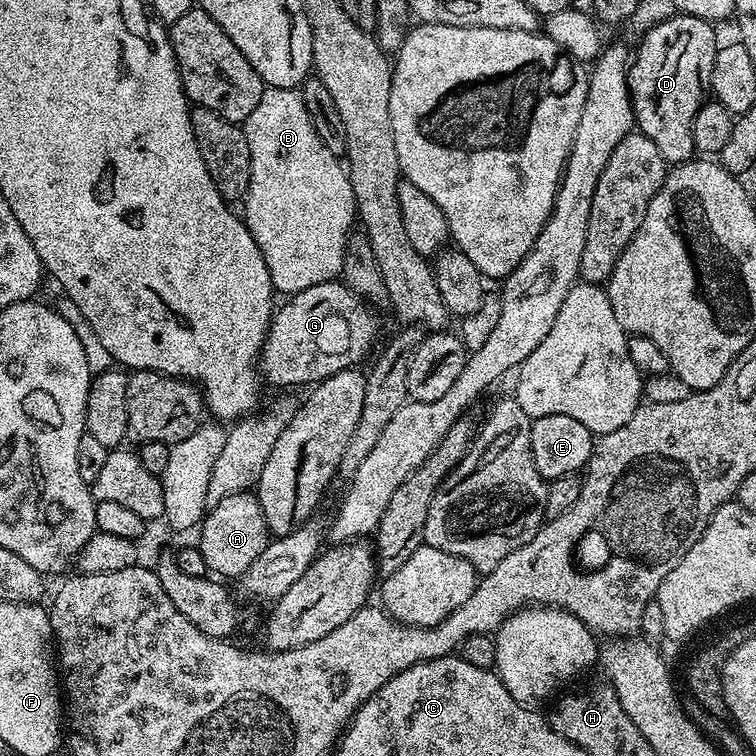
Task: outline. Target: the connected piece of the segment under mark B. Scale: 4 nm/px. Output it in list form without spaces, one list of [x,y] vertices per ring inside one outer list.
[[[265,87],[262,98],[258,98],[258,106],[254,106],[254,110],[250,110],[248,117],[242,122],[242,127],[246,134],[246,142],[250,146],[250,186],[247,196],[242,201],[242,207],[244,207],[242,219],[247,224],[254,242],[258,242],[258,246],[262,250],[262,258],[266,258],[273,289],[277,293],[293,294],[306,290],[307,287],[318,286],[319,283],[335,281],[344,271],[344,251],[348,245],[348,237],[353,231],[352,220],[354,224],[358,216],[352,183],[348,181],[348,173],[341,157],[326,150],[322,138],[318,138],[318,134],[310,122],[310,114],[306,114],[306,102],[301,98],[299,91],[294,88]]]

